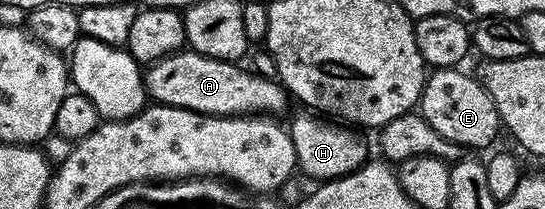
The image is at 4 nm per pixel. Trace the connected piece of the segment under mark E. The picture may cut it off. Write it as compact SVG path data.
M462 68L434 70L422 89L420 113L425 122L432 124L432 128L444 136L444 140L452 140L452 144L470 152L482 152L478 150L497 140L498 130L500 134L503 125L496 104L492 104L492 96L488 96L473 73L465 74L464 71Z

